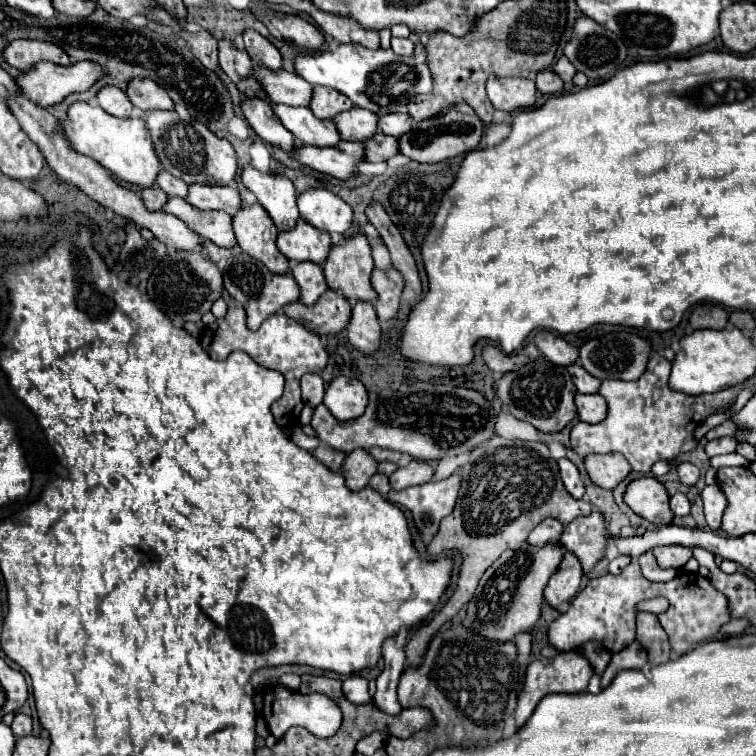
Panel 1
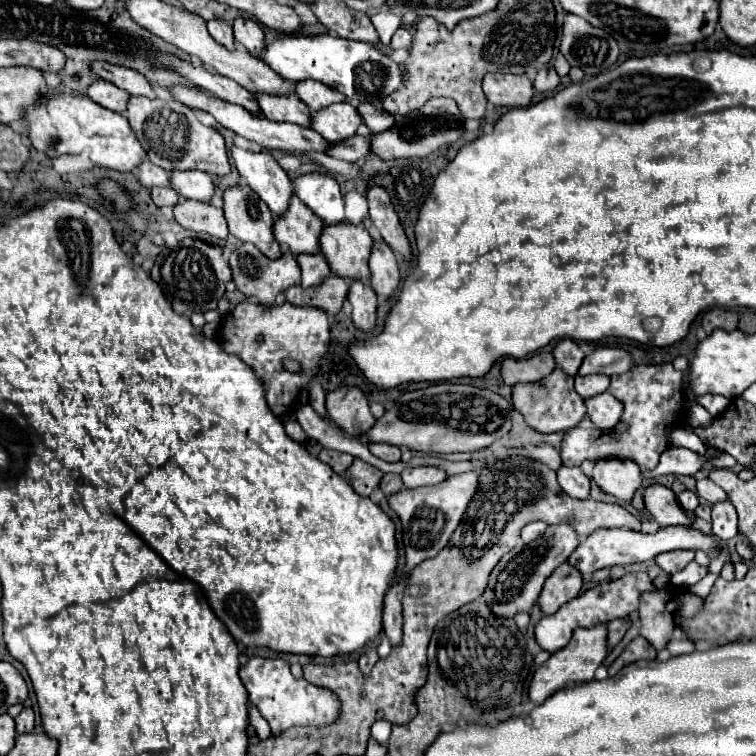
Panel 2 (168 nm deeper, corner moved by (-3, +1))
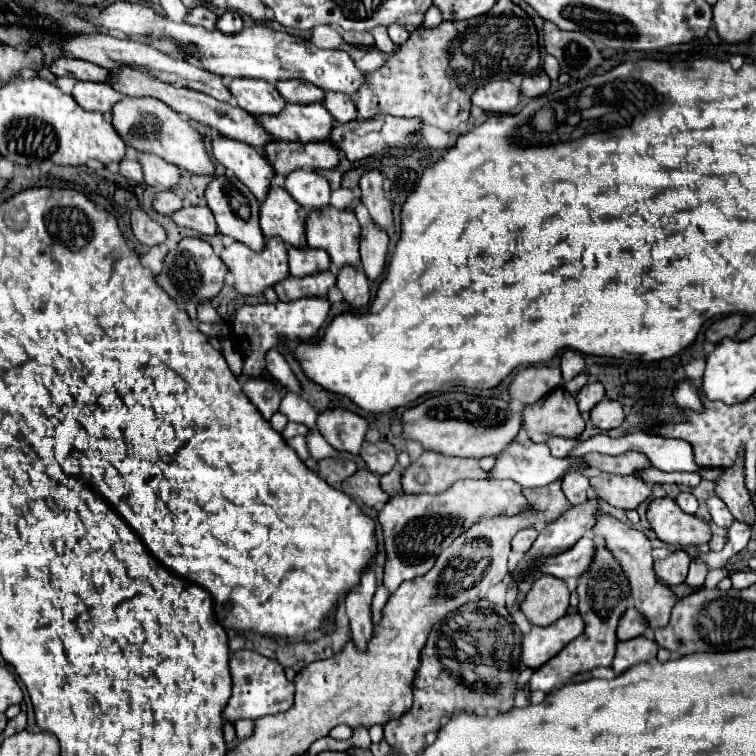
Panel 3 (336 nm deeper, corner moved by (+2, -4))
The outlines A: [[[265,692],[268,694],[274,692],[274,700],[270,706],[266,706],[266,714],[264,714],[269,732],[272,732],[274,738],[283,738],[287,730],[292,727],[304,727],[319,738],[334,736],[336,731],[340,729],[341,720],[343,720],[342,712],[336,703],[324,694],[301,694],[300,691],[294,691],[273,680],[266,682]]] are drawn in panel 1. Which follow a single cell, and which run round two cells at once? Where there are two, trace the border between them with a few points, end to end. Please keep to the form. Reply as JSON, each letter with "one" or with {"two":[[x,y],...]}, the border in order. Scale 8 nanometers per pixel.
{"A":"one"}

